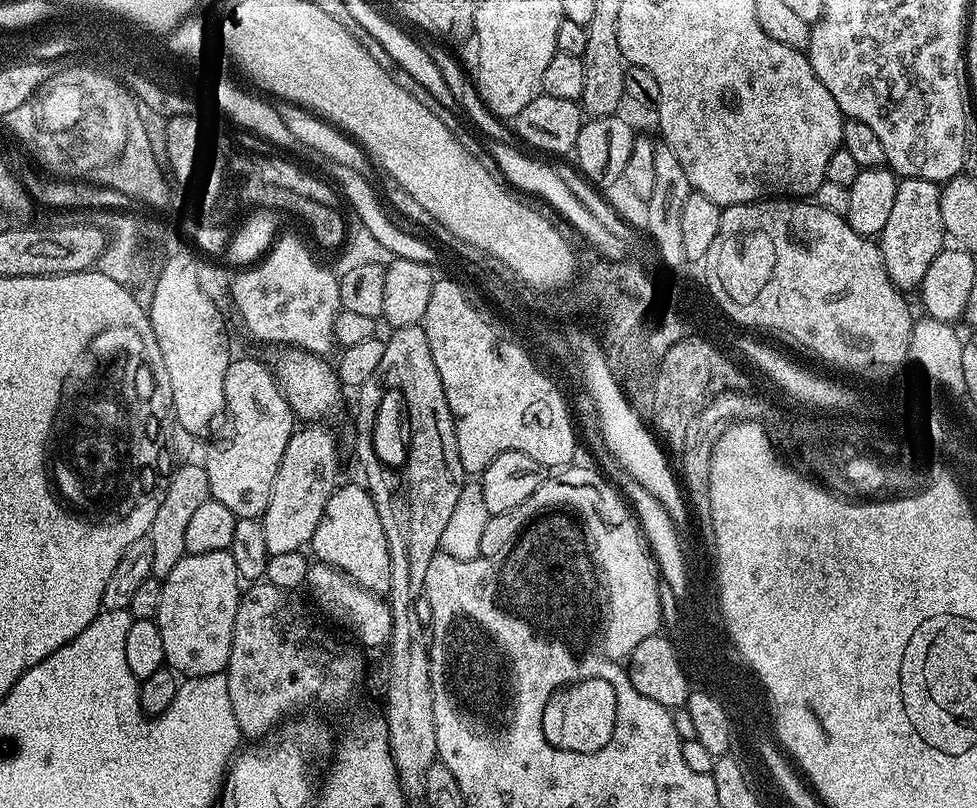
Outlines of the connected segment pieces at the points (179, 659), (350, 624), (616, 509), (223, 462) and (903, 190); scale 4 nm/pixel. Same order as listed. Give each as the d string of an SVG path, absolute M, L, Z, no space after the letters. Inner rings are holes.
M231 551L211 552L210 554L185 554L182 562L170 570L170 574L162 582L162 603L158 605L156 625L162 630L162 650L164 663L170 669L181 672L181 677L213 676L224 672L228 667L234 618L238 614L238 606L242 595L242 581L238 574L238 566L234 566Z
M319 562L313 563L311 567L309 567L306 588L307 591L312 591L313 598L316 599L338 623L345 624L345 626L357 636L355 639L359 641L365 649L383 649L385 645L387 645L392 630L392 607L388 605L387 599L385 599L383 595L358 586L358 582L351 580L346 573L339 572L338 569L330 567L329 564L322 564Z
M565 466L553 471L551 474L545 475L542 486L538 486L538 490L534 490L534 494L530 494L530 498L526 498L526 502L514 506L514 510L506 510L502 514L489 516L482 533L481 557L493 562L505 560L512 552L512 547L514 547L516 541L520 539L524 529L537 519L536 512L544 512L547 508L556 508L552 510L573 508L580 515L580 520L584 523L583 543L587 547L588 555L603 587L604 584L608 587L608 641L602 644L602 651L609 661L627 661L628 656L634 650L634 646L638 646L638 642L657 635L661 631L660 588L662 592L662 581L656 566L656 560L652 557L648 545L644 542L644 533L640 531L640 526L636 523L631 508L624 501L624 497L604 479L596 468L580 470Z
M233 359L226 370L226 416L232 420L232 441L217 456L206 460L210 478L211 499L222 502L241 520L255 520L263 517L270 506L270 494L274 490L274 478L278 478L278 466L282 466L282 454L294 431L294 417L288 399L284 397L271 367L260 360Z
M922 178L901 179L896 185L890 219L878 237L880 253L886 262L886 274L890 274L894 286L905 294L911 293L911 288L912 291L919 289L926 277L926 270L929 270L935 256L946 247L940 190L941 185Z

